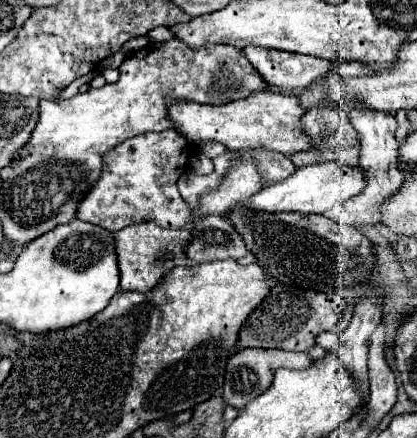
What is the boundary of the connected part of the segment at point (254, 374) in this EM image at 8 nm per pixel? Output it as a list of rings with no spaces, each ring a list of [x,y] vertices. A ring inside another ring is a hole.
[[[241,349],[227,361],[225,371],[225,383],[223,383],[223,399],[227,405],[235,409],[243,409],[251,399],[261,395],[265,389],[269,389],[273,381],[273,373],[281,367],[287,369],[307,369],[313,365],[313,359],[309,353],[291,353],[281,349]]]

